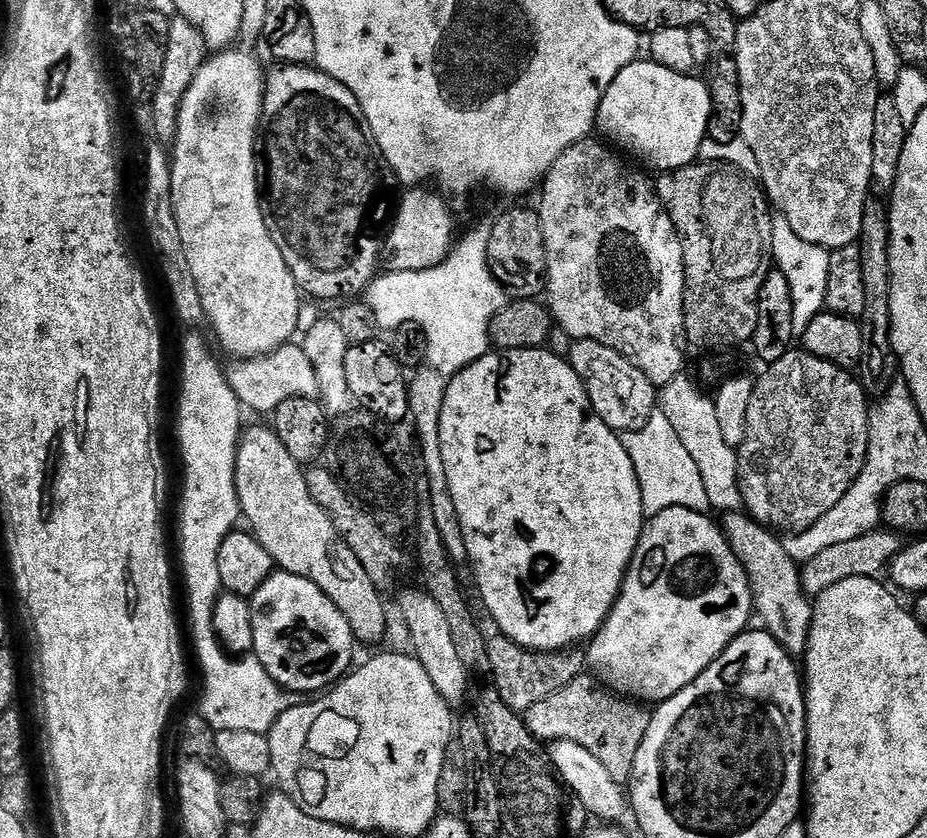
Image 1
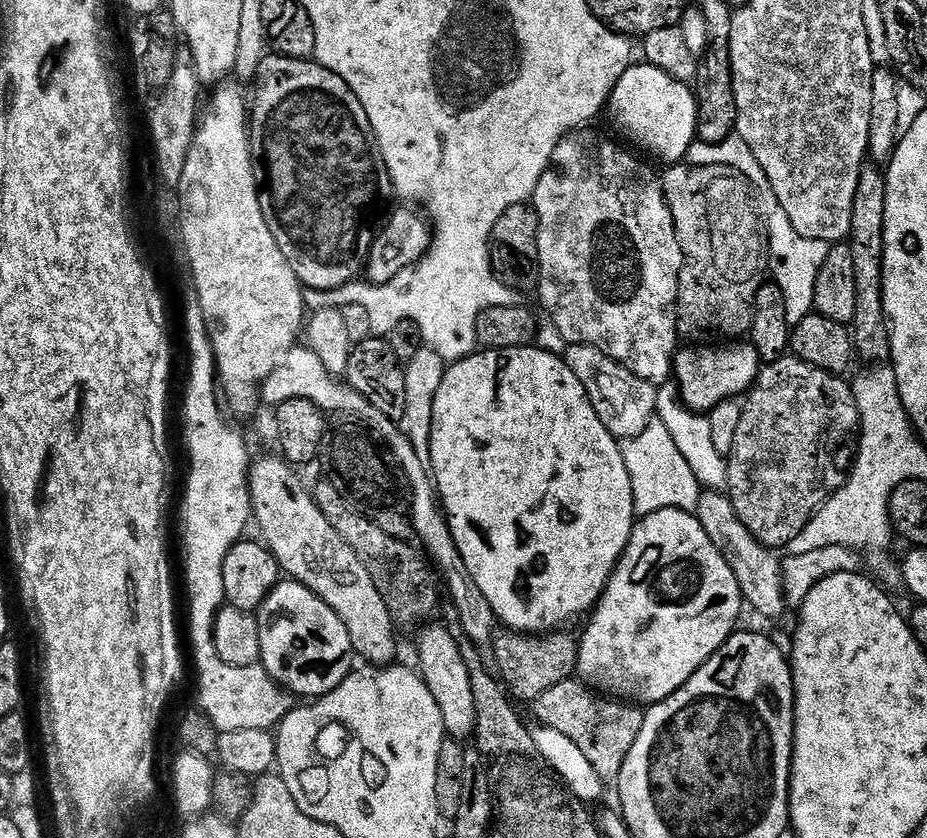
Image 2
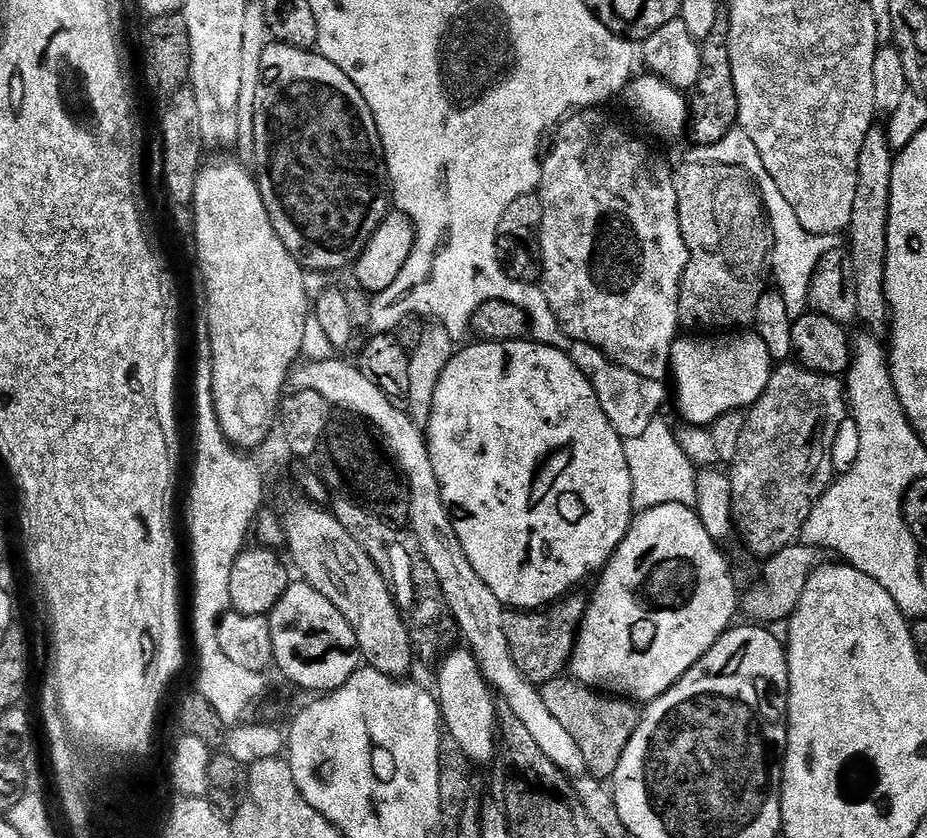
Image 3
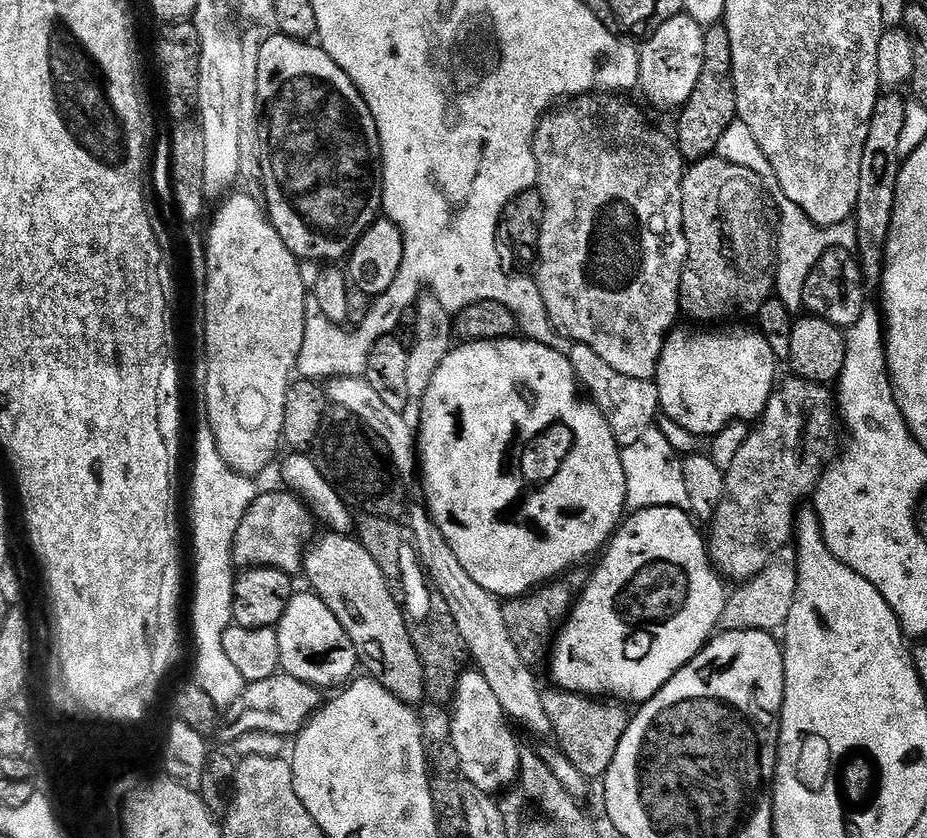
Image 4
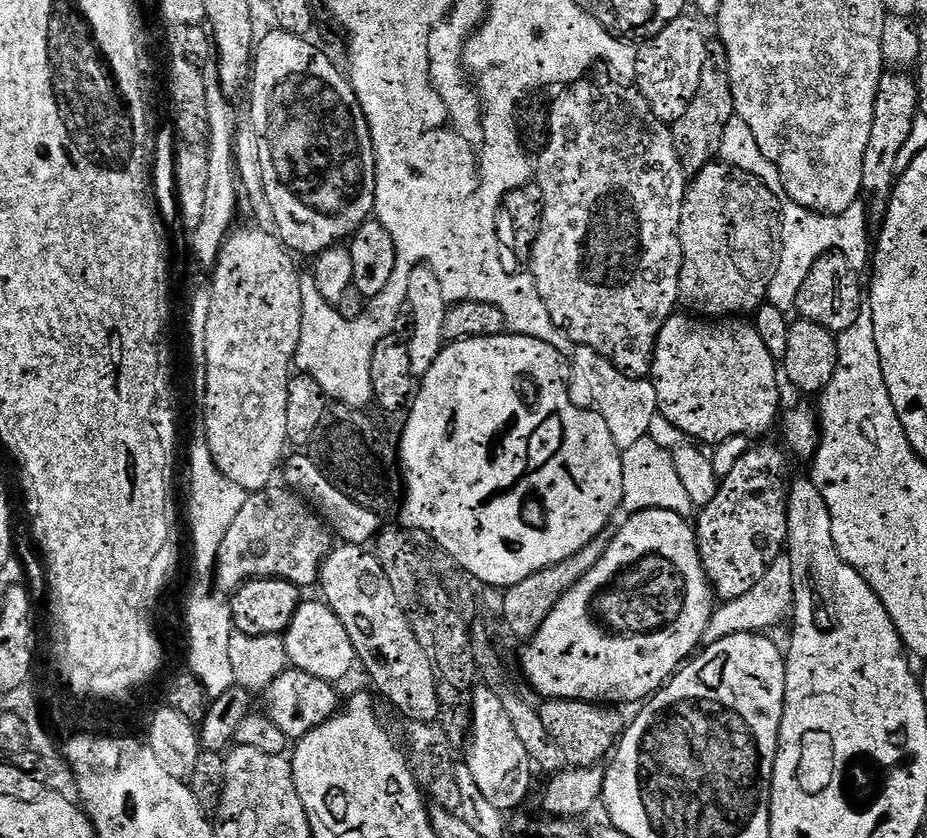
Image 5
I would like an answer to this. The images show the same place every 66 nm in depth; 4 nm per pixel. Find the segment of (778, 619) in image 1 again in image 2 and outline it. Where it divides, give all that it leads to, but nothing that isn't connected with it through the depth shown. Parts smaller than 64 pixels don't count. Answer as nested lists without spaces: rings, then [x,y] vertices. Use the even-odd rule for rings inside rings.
[[[712,494],[708,502],[705,501],[706,510],[699,509],[697,516],[707,532],[716,535],[731,552],[735,558],[739,572],[737,576],[744,592],[745,601],[758,610],[762,615],[770,618],[780,617],[788,602],[788,595],[785,589],[783,573],[783,557],[777,549],[765,544],[750,528],[746,521],[737,513],[731,497],[724,494]]]

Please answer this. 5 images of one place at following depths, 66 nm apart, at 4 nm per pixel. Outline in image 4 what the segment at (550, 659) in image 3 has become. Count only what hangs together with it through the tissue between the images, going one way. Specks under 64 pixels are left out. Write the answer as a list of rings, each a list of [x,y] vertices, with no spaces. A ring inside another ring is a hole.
[[[572,570],[563,578],[557,578],[531,592],[527,596],[517,596],[509,599],[503,605],[504,621],[510,630],[510,638],[514,642],[514,646],[520,652],[520,657],[526,661],[529,666],[537,666],[549,659],[550,653],[556,643],[556,637],[560,635],[560,629],[563,628],[565,620],[572,614],[572,609],[576,607],[577,600],[580,599],[580,593],[589,582],[590,576],[586,571],[576,572],[580,570]]]

